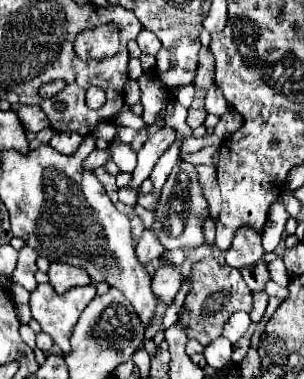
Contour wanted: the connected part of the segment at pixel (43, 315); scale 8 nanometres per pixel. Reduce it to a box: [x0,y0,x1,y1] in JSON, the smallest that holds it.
[29,284,95,354]

